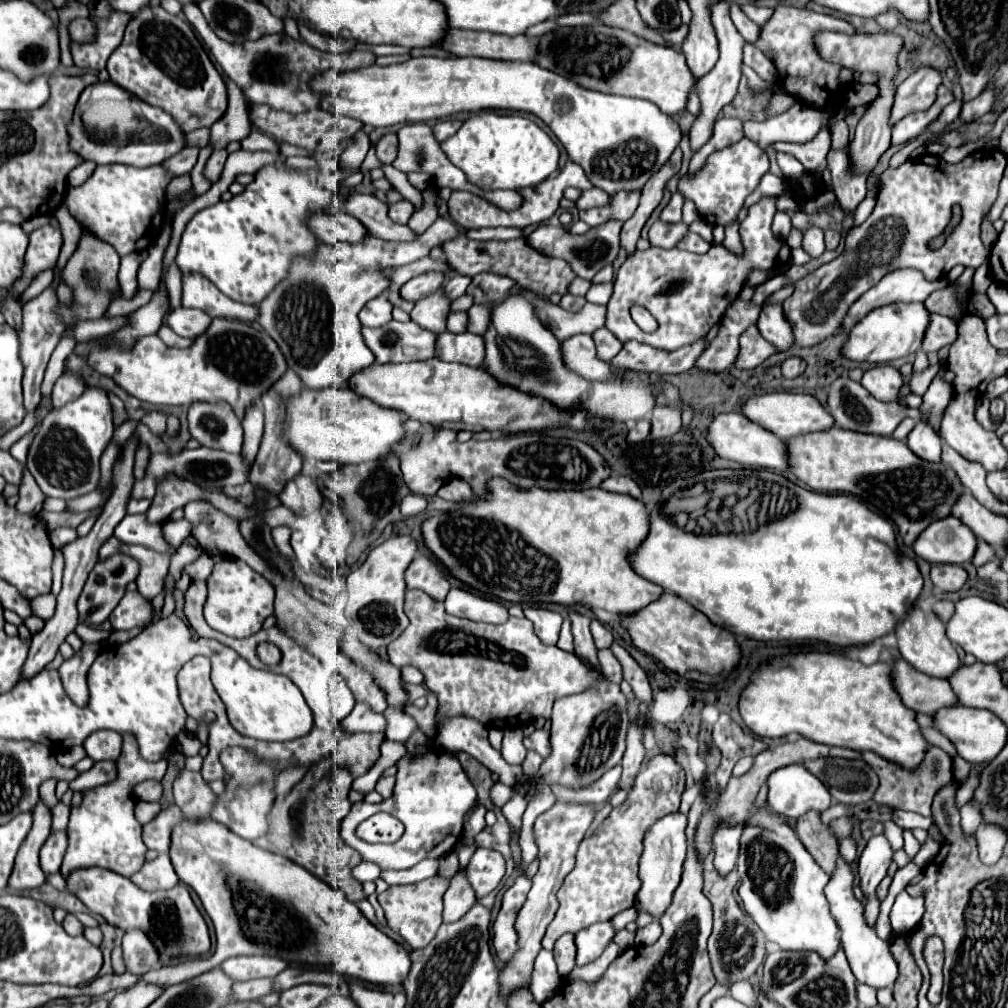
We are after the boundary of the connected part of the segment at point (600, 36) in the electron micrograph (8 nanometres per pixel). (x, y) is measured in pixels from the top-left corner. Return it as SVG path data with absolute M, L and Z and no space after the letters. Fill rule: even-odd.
M600 23L558 27L556 31L542 35L534 63L548 71L556 71L558 75L564 75L592 91L652 101L666 115L684 111L688 93L694 87L694 77L686 67L682 53L646 41L630 31Z

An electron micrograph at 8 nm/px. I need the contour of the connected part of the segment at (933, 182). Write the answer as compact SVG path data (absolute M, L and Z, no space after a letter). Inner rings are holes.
M984 147L984 149L968 155L964 161L960 161L956 165L942 161L936 155L920 155L916 159L908 159L898 169L886 169L880 177L882 191L878 195L876 207L874 207L872 215L860 227L850 229L850 233L846 237L844 253L840 257L836 257L836 261L830 261L828 265L822 265L816 271L808 273L806 277L798 279L794 283L794 293L784 301L784 313L794 327L796 345L812 347L812 345L818 345L820 341L824 341L826 337L838 333L850 305L862 293L866 293L870 287L874 287L890 269L912 267L912 269L920 269L924 273L924 277L942 277L954 265L964 265L964 267L976 269L976 267L988 263L990 253L980 241L980 225L982 225L982 219L984 219L988 207L992 207L998 197L998 183L1002 179L1004 167L1006 167L1006 155L998 149ZM954 203L958 203L962 207L962 223L958 225L958 229L954 229L954 233L946 239L946 243L940 249L932 251L928 243L934 237L938 237L940 233L944 233L944 227L950 223Z

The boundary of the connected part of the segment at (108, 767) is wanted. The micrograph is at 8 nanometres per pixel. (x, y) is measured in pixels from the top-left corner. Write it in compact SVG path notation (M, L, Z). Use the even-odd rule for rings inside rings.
M100 761L100 763L94 763L94 767L90 771L84 771L74 781L70 781L70 789L72 791L82 791L82 789L90 789L90 787L110 783L114 779L116 779L114 761Z

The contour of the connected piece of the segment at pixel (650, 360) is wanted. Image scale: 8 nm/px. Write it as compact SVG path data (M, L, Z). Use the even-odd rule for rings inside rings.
M626 341L624 349L612 359L610 365L638 371L638 373L656 373L656 375L672 375L672 373L684 373L694 367L696 359L704 353L708 347L708 341L696 341L692 345L680 347L676 351L662 351L654 349L650 345L644 345L640 341Z

